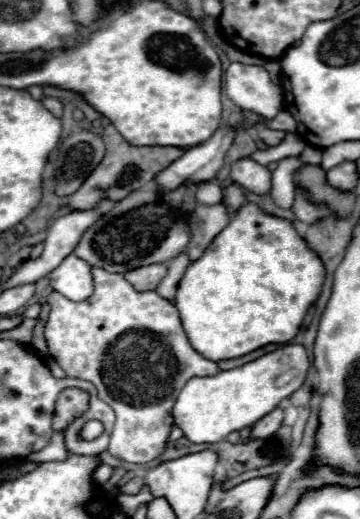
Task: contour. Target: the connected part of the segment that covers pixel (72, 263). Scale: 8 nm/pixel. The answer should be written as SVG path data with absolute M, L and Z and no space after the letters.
M68 255L56 267L56 277L50 279L50 285L70 301L84 301L92 295L92 267L84 259Z

